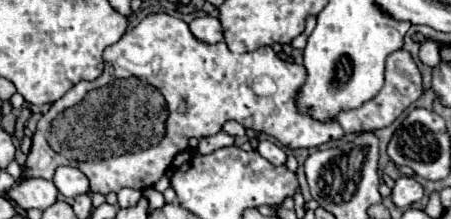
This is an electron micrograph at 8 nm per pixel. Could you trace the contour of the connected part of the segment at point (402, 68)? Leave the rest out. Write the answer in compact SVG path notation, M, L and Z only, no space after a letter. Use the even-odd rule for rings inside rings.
M397 50L393 54L389 54L387 64L385 64L385 86L381 88L381 92L365 102L361 108L357 110L347 110L339 114L339 124L347 134L357 134L363 130L379 130L389 126L405 108L409 108L409 104L413 104L415 100L419 100L423 96L423 80L421 80L421 72L417 68L417 64L413 62L411 54L407 50Z

